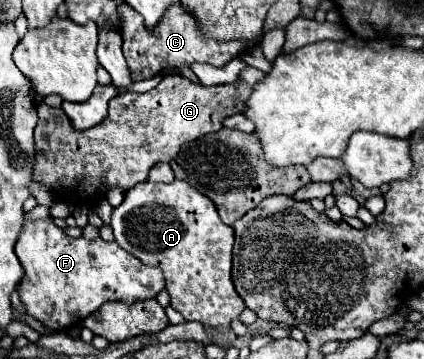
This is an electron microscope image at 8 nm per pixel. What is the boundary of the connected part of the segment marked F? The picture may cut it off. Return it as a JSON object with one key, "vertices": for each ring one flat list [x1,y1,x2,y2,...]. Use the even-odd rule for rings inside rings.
{"vertices":[[52,217,36,219,36,221,26,219,26,223,22,225,22,231,20,231,20,237,16,241,16,255,26,271,24,279,18,285,20,301,28,315,42,321,46,327,50,327,54,331,64,331,64,329,82,325,82,321,90,313,98,311,104,303,122,301,122,303,134,305,136,301,146,301,146,299,156,297,166,287,162,271,144,265,142,261,138,261,136,257,126,253,122,247,118,247,116,241,104,241,100,237,92,239,92,241,72,239,64,233,64,229,54,225]]}

